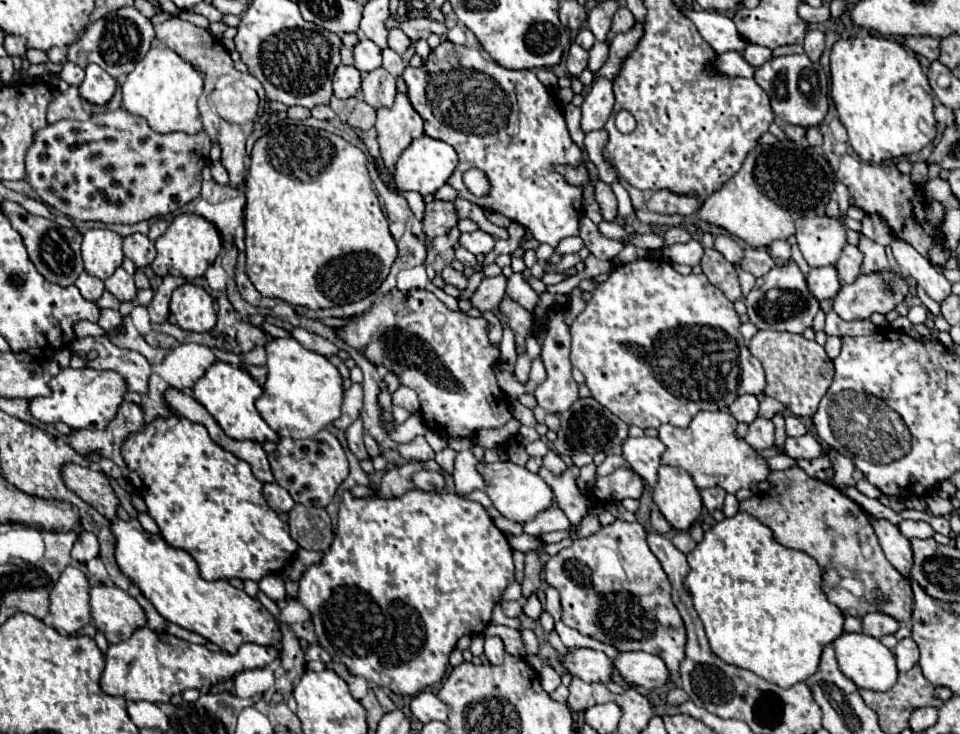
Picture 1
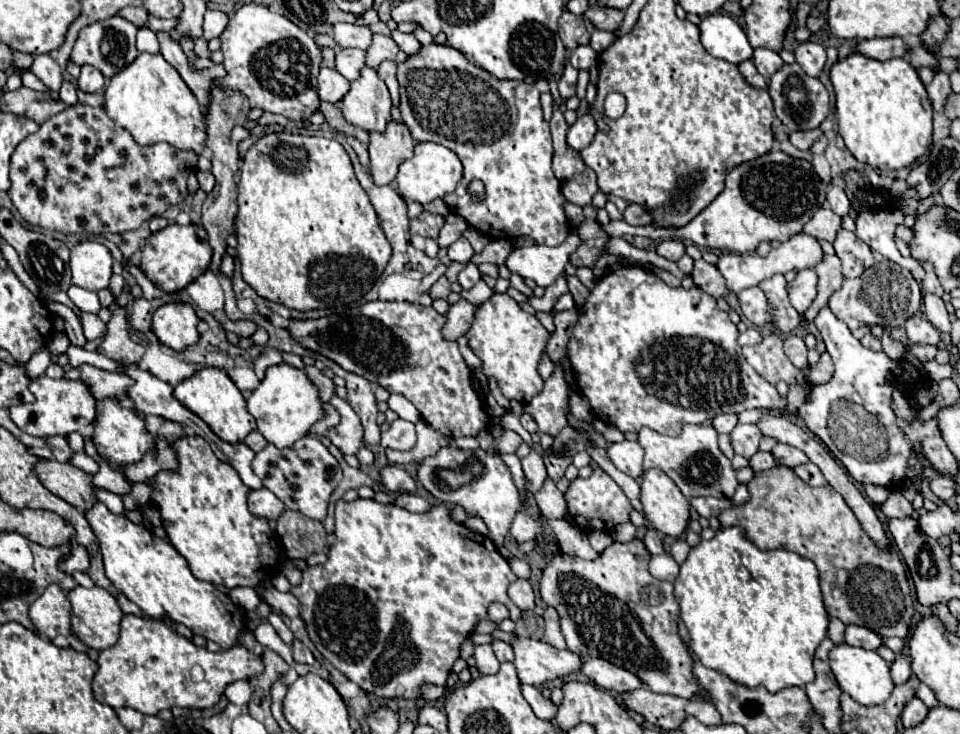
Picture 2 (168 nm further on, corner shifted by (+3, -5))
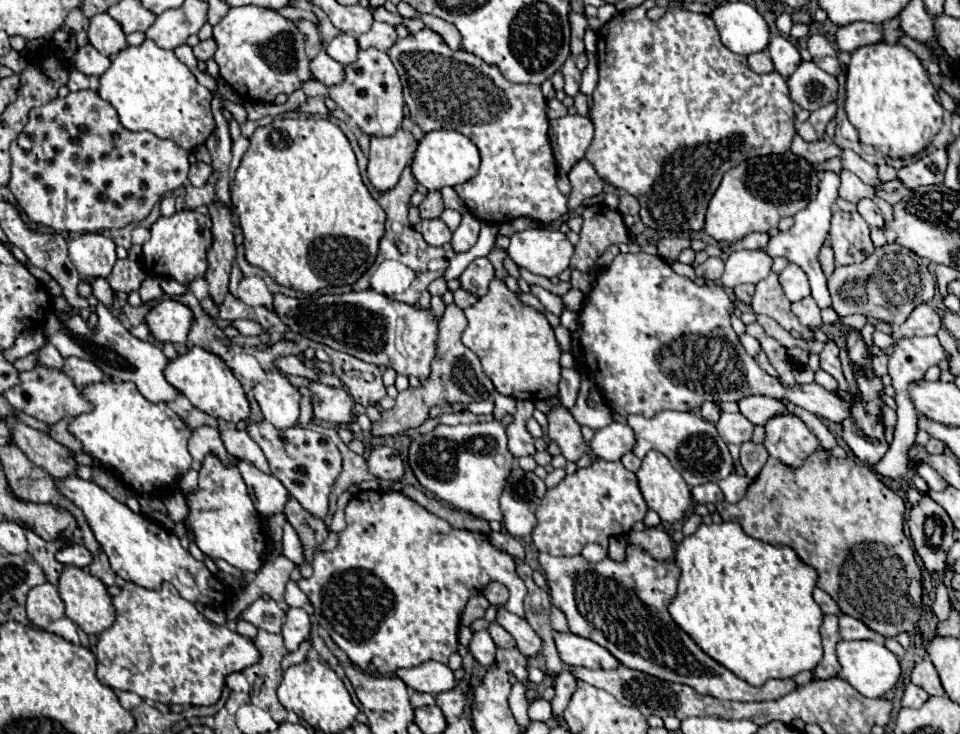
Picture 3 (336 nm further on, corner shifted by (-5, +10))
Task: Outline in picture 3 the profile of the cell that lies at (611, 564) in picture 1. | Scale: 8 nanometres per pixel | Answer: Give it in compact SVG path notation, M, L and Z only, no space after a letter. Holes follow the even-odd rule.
M627 546L627 560L613 562L609 558L601 562L587 562L583 556L551 556L539 552L539 564L545 570L549 594L553 606L557 606L567 622L569 630L577 636L589 638L607 648L623 666L647 672L667 682L681 682L695 688L703 696L715 696L719 700L739 702L765 702L779 700L787 692L793 692L797 684L787 680L767 680L755 688L725 666L709 658L669 616L667 604L675 598L679 568L673 560L657 562L647 552Z

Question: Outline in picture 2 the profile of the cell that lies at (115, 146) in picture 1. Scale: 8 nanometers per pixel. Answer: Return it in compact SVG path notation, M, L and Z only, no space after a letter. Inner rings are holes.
M71 105L65 111L53 115L51 119L47 119L37 133L31 133L27 139L23 139L17 149L11 155L11 201L13 205L19 209L21 217L31 223L31 225L41 225L45 229L57 229L63 233L73 233L73 235L105 235L105 233L125 233L125 231L133 231L139 229L143 221L155 217L155 215L163 215L169 207L181 203L189 193L187 193L187 177L191 173L197 171L197 153L193 151L183 151L177 147L171 147L169 143L155 143L155 145L139 145L135 143L135 139L131 139L131 135L127 135L127 131L123 131L123 127L111 123L111 117L107 115L107 111L103 111L103 107L91 107L91 105Z

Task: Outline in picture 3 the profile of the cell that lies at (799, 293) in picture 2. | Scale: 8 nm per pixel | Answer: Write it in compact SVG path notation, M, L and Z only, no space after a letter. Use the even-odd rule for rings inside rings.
M787 264L787 268L779 274L779 284L791 302L799 302L811 294L807 274L797 264Z

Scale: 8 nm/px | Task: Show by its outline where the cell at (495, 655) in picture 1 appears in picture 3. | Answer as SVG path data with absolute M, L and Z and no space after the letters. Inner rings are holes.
M487 630L473 632L471 642L469 642L469 652L471 652L471 654L475 656L475 660L477 660L479 664L483 664L485 668L489 668L489 666L495 664L497 646L495 646L495 642L491 640L491 636L489 636Z

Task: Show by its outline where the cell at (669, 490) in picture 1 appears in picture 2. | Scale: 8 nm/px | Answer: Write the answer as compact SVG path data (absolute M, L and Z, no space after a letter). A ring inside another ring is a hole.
M649 469L641 481L641 503L647 519L663 535L681 537L689 523L689 499L661 469Z

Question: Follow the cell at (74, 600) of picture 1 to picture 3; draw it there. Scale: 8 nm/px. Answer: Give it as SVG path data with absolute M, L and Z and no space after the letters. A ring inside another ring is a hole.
M41 584L27 594L27 618L35 628L47 628L51 622L65 616L65 604L59 598L57 586Z

